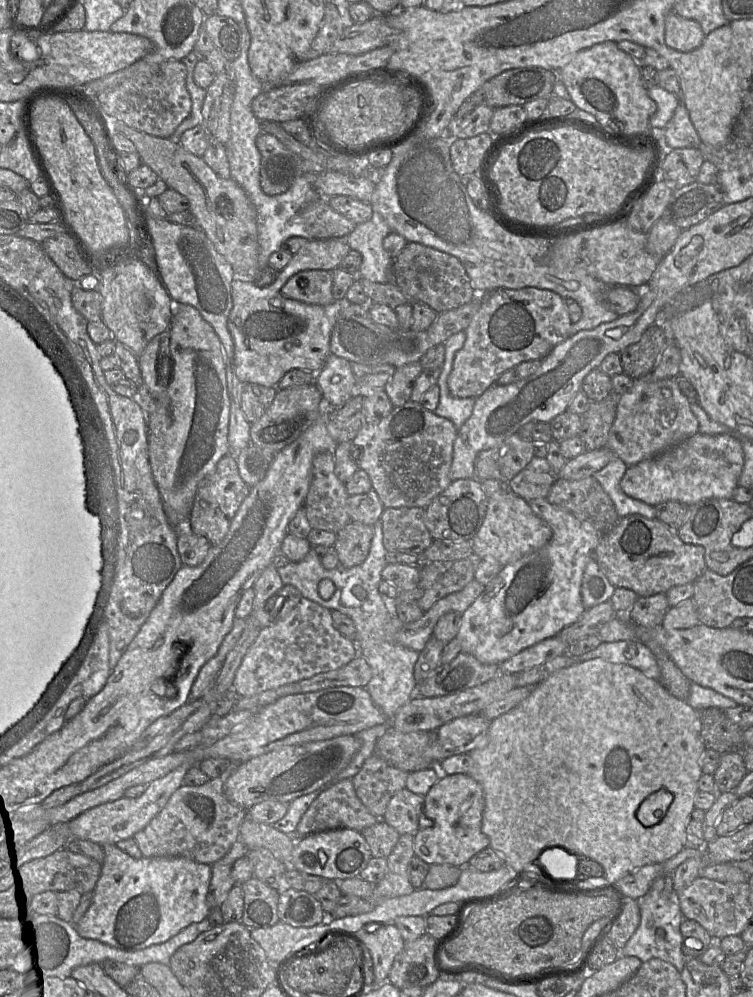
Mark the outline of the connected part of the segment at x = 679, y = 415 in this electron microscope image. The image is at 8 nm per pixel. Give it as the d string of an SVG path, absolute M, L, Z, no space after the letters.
M650 373L634 380L627 392L617 396L616 416L607 441L607 446L628 466L653 458L699 432L690 401L675 378L659 380Z

